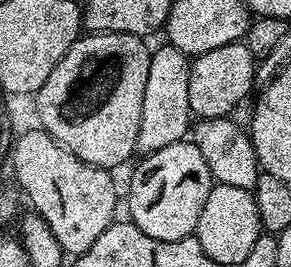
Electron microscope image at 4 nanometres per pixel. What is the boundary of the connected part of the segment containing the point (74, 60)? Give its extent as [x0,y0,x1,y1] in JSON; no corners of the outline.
[35,33,151,169]

